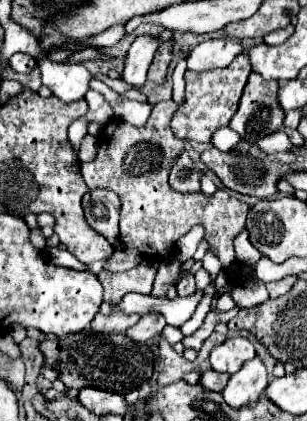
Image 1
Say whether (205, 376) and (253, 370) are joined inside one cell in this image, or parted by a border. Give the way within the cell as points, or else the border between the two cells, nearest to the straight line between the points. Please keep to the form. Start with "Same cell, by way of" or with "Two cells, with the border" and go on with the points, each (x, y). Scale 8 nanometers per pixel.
Two cells, with the border (220, 392), (221, 388), (224, 388), (225, 384), (228, 383), (230, 375)

